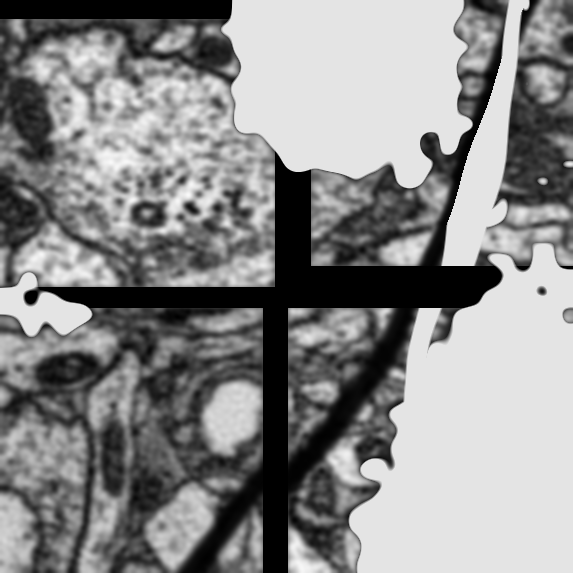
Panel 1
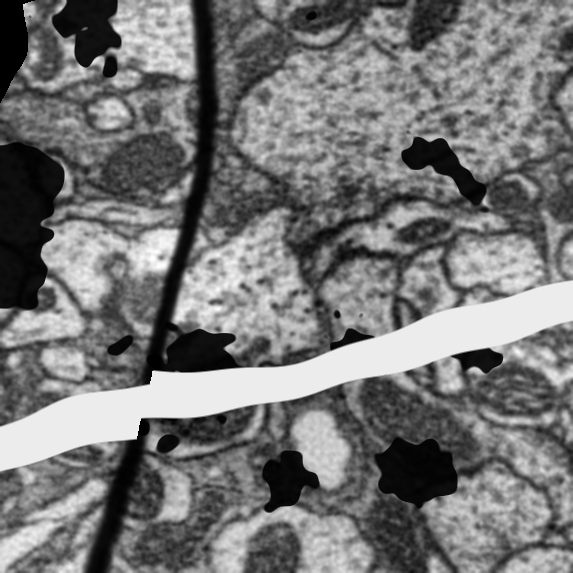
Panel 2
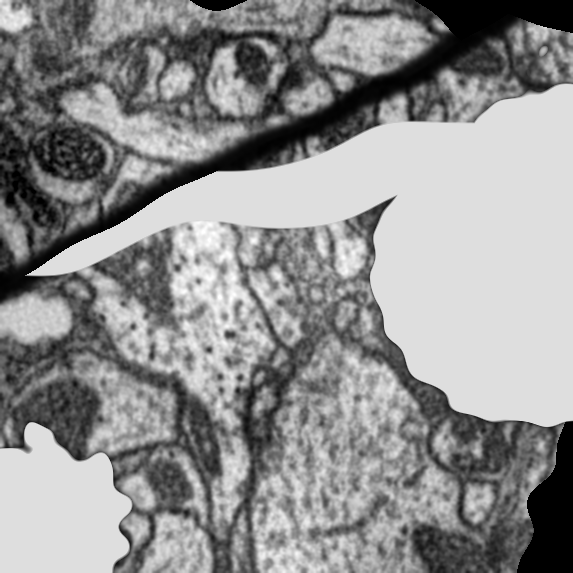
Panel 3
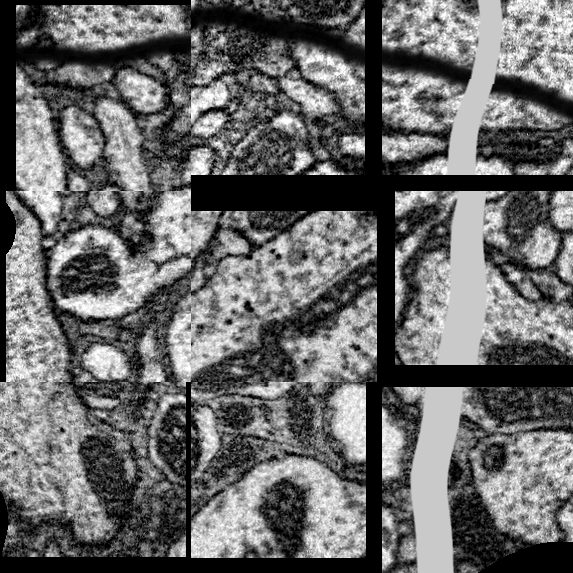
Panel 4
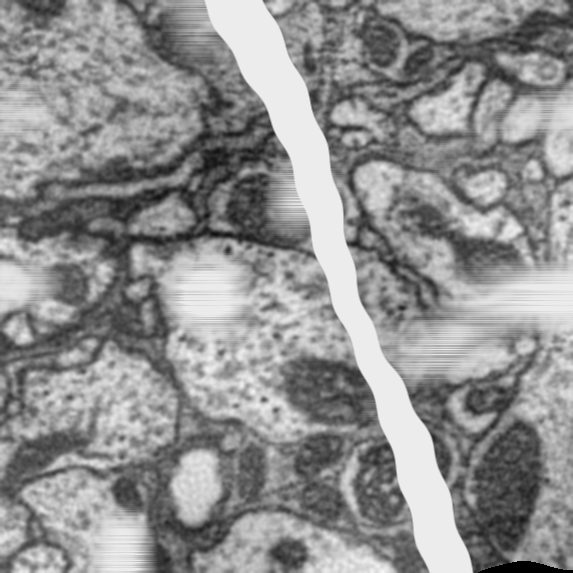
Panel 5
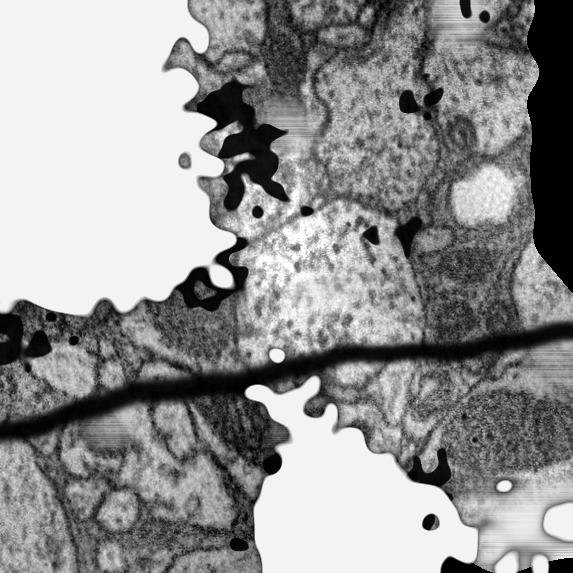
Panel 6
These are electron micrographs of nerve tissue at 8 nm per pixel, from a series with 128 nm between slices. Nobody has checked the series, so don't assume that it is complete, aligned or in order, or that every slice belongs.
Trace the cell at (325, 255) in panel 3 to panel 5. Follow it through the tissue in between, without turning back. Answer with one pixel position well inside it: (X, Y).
(356, 138)

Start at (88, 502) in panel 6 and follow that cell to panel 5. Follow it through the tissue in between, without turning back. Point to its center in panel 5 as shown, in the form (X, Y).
(496, 93)

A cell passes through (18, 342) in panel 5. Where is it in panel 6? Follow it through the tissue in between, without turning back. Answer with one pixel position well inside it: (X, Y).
(229, 61)

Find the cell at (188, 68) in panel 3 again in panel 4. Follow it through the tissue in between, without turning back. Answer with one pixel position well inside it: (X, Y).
(104, 361)

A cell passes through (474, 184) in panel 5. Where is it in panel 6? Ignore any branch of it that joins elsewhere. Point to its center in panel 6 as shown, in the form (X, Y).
(171, 414)

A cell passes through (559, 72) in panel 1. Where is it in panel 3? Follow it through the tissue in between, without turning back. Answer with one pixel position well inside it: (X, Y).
(393, 111)

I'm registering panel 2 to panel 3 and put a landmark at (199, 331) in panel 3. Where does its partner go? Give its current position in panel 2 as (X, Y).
(284, 274)

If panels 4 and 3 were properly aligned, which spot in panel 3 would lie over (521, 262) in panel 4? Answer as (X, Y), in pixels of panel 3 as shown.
(141, 474)

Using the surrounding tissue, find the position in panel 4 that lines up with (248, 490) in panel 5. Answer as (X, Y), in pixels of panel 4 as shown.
(307, 447)

